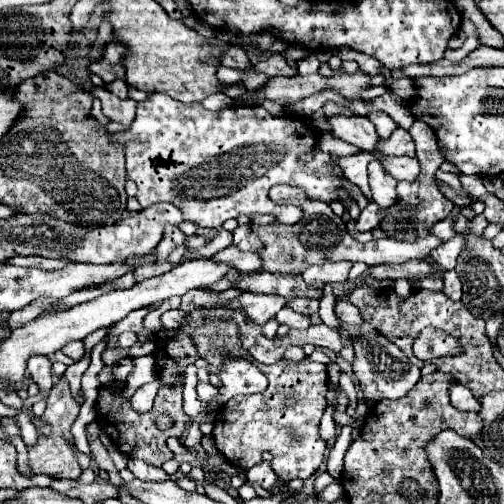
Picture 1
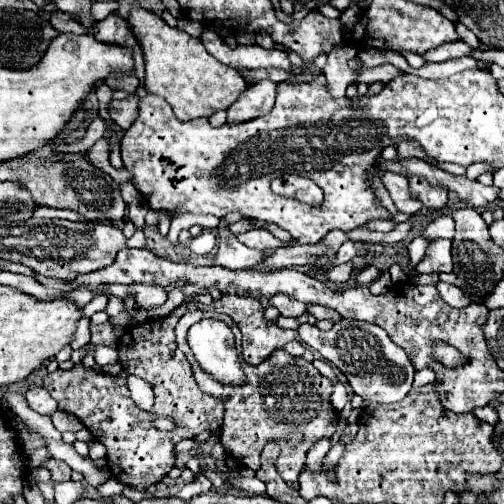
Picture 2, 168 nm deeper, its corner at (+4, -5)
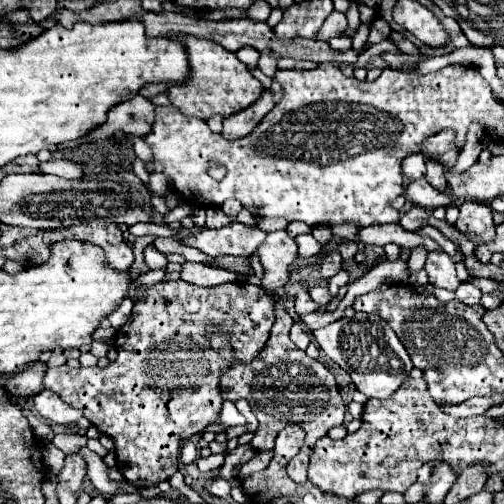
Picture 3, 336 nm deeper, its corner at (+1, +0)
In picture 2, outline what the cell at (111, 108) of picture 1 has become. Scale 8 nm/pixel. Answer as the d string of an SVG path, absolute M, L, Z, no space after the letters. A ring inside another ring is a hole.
M130 94L124 100L112 100L108 104L112 122L118 124L122 130L128 130L132 126L132 122L138 118L138 102L140 102L140 98L136 94Z

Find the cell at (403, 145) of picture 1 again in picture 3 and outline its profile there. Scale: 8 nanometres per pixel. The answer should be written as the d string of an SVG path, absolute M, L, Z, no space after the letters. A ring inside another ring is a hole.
M441 131L437 135L431 135L423 141L421 145L421 155L425 159L435 159L441 161L445 167L453 167L457 161L459 151L453 149L453 131Z

